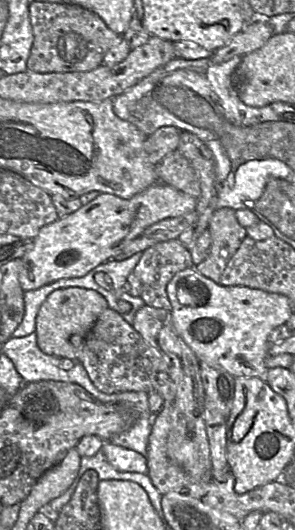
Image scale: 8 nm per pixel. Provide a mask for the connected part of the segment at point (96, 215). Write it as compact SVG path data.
M156 182L130 199L109 193L100 193L94 200L76 212L42 227L33 239L32 247L21 258L19 282L24 291L39 289L60 279L83 277L96 266L111 260L129 242L141 236L144 230L166 218L179 217L196 211L198 199L173 186Z

